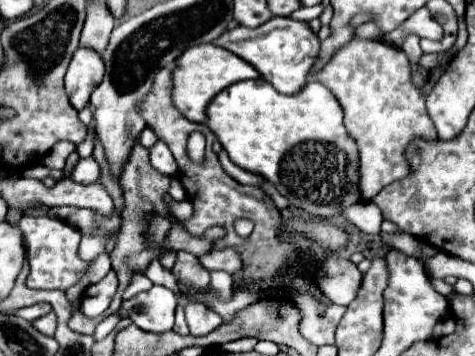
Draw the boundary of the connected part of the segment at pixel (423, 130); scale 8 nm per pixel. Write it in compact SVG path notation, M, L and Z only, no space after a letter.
M358 39L358 41L354 41L354 45L348 43L346 49L342 47L334 57L336 59L332 59L328 63L328 67L320 75L316 75L316 79L334 93L334 97L338 99L338 103L344 109L344 125L346 125L350 137L358 143L358 157L360 157L358 191L360 191L362 199L372 199L386 185L408 175L408 163L404 157L406 145L414 137L434 139L436 129L426 113L426 105L424 105L426 97L420 93L418 87L414 87L410 83L410 63L408 63L404 51L392 49L388 45L384 47L382 41L360 41Z

